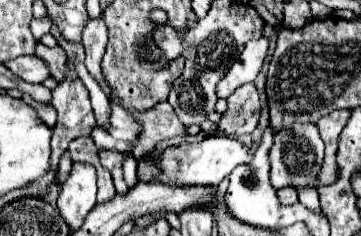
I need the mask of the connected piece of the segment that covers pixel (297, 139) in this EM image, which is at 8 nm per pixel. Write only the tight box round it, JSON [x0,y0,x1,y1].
[270,124,324,190]

